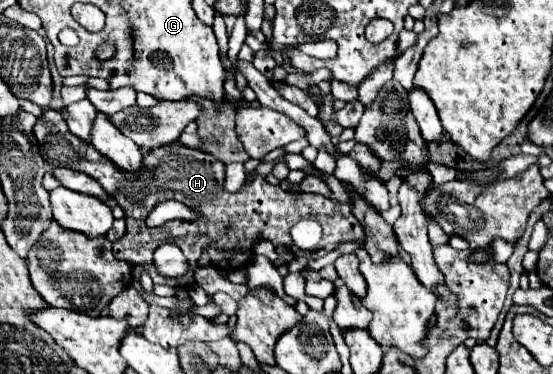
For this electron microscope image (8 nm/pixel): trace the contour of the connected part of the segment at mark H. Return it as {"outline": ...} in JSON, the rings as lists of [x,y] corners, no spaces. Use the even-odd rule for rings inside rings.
{"outline":[[[46,109],[36,125],[34,125],[34,137],[40,145],[42,157],[56,167],[68,167],[74,171],[88,173],[94,177],[106,193],[124,209],[126,213],[126,235],[114,243],[114,257],[120,261],[128,261],[132,265],[144,265],[148,269],[148,275],[152,281],[158,285],[182,285],[190,287],[194,283],[194,269],[198,267],[198,261],[202,259],[204,253],[208,253],[210,263],[228,273],[232,269],[244,267],[250,257],[238,257],[238,255],[252,255],[252,249],[260,241],[270,241],[274,247],[288,247],[296,257],[304,257],[306,253],[298,249],[292,239],[290,239],[290,229],[300,221],[300,219],[316,219],[322,225],[322,239],[320,243],[312,249],[318,251],[320,247],[328,243],[342,243],[342,241],[362,241],[364,239],[364,229],[358,223],[358,219],[352,215],[350,205],[334,203],[328,197],[322,195],[312,195],[312,193],[290,193],[284,191],[280,185],[270,185],[264,175],[254,175],[250,185],[242,185],[240,191],[228,193],[224,189],[224,179],[226,179],[226,169],[224,165],[210,157],[208,153],[184,147],[180,143],[166,145],[166,149],[154,149],[144,157],[144,167],[138,173],[118,173],[114,165],[108,165],[106,157],[102,157],[92,145],[82,143],[78,137],[74,137],[68,131],[66,121],[62,115],[54,109]],[[174,199],[180,201],[196,211],[202,213],[202,219],[196,219],[194,223],[188,221],[168,221],[162,227],[148,229],[144,219],[148,211],[158,203]],[[162,243],[176,243],[182,253],[186,255],[190,263],[188,275],[180,279],[166,279],[156,273],[156,267],[152,263],[154,249]]]}

